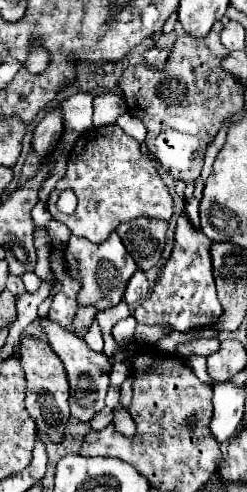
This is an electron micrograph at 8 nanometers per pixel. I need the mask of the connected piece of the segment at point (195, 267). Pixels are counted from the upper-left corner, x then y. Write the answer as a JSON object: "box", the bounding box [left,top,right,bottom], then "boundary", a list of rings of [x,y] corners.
{"box":[135,214,223,332],"boundary":[[[181,214],[177,228],[175,228],[175,246],[165,262],[159,278],[155,280],[153,292],[147,300],[139,304],[135,310],[135,320],[149,326],[163,326],[169,332],[189,332],[213,326],[219,316],[223,314],[221,302],[217,300],[215,292],[215,280],[213,280],[213,268],[211,268],[211,254],[209,254],[211,240],[201,234],[201,230],[195,230],[187,216]]]}

